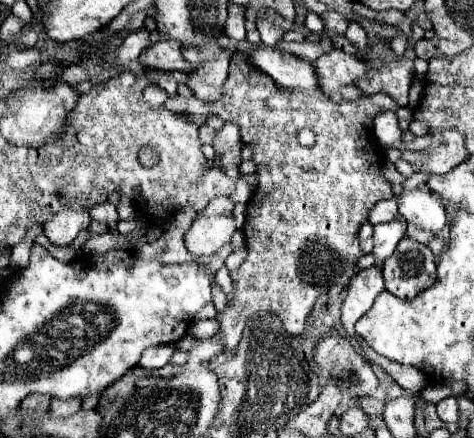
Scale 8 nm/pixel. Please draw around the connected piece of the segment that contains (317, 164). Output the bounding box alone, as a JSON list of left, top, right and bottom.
[211,53,393,349]

